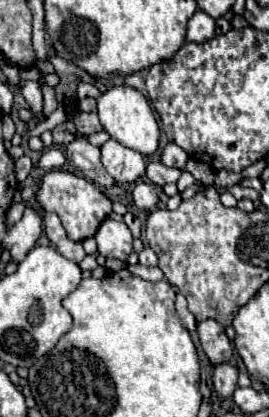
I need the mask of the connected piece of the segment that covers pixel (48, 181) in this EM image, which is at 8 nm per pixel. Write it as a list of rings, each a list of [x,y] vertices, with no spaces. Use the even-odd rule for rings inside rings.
[[[49,171],[43,177],[41,189],[37,193],[37,201],[45,211],[53,211],[59,215],[67,237],[75,241],[83,241],[93,237],[99,229],[99,223],[111,213],[111,201],[85,177],[69,173],[69,171]]]

